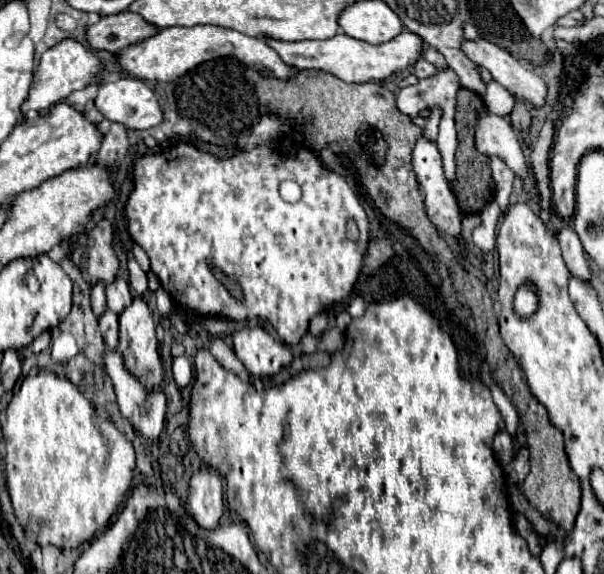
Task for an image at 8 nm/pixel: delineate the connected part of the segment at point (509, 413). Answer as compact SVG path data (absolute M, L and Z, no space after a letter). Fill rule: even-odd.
M493 384L492 386L489 387L489 389L492 394L494 403L498 407L504 419L507 432L512 437L515 437L519 418L514 406L511 404L511 402L509 401L509 399L499 386Z

